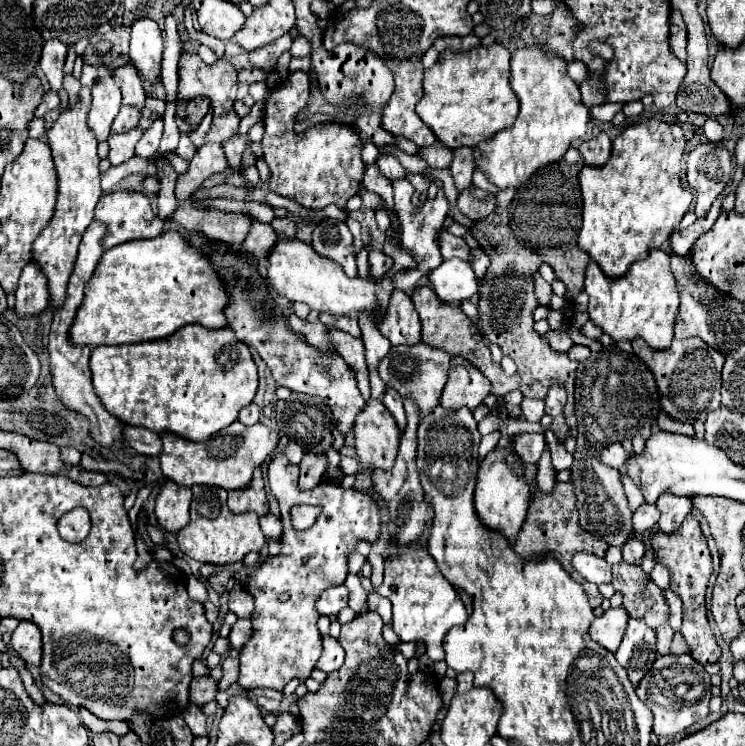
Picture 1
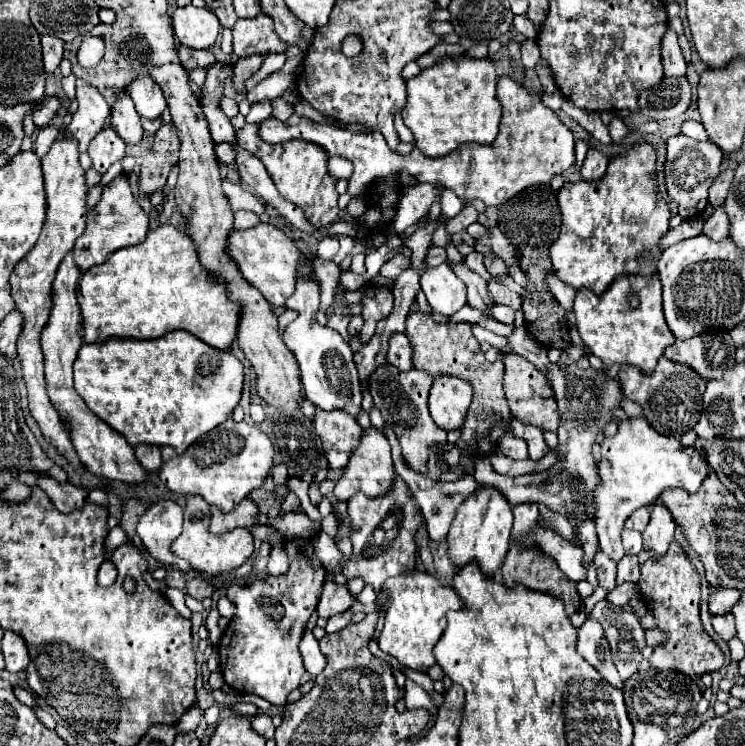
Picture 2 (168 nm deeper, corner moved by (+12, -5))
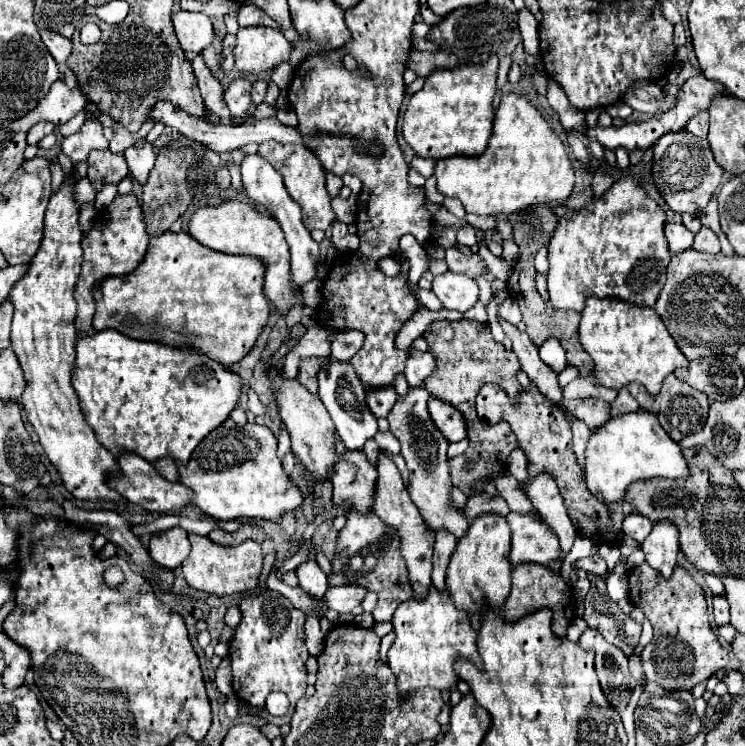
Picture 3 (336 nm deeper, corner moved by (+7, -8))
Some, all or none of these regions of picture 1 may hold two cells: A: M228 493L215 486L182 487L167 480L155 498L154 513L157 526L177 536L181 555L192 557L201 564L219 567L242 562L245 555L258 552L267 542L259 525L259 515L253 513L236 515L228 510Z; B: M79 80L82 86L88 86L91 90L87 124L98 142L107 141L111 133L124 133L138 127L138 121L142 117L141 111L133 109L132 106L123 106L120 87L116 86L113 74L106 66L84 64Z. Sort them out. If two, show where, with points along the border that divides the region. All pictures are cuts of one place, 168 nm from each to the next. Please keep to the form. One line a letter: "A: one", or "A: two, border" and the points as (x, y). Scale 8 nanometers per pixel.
A: two, border (191, 488), (189, 521), (177, 535)
B: two, border (122, 105), (111, 122), (111, 132)

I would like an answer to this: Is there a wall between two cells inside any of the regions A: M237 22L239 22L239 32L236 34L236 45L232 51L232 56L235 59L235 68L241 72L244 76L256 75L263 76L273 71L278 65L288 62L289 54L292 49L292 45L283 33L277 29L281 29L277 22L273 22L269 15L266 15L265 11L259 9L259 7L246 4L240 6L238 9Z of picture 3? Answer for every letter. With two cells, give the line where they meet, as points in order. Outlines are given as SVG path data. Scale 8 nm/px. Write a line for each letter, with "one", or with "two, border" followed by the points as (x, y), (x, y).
A: two, border (240, 27), (265, 25), (276, 29)

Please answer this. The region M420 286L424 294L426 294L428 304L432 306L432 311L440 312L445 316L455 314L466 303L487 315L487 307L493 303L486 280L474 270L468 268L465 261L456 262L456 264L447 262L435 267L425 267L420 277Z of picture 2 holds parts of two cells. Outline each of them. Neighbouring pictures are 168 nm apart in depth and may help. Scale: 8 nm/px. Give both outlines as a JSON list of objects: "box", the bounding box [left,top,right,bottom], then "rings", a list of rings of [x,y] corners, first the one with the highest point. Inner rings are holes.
[{"box":[447,261,493,315],"rings":[[[465,261],[456,262],[456,264],[454,262],[447,263],[450,269],[452,269],[452,272],[465,284],[465,288],[467,289],[467,304],[487,315],[487,307],[493,301],[489,294],[486,280],[474,270],[468,268]]]},{"box":[420,263,467,316],"rings":[[[448,263],[425,267],[420,286],[433,312],[450,316],[467,303],[465,284],[452,272]]]}]

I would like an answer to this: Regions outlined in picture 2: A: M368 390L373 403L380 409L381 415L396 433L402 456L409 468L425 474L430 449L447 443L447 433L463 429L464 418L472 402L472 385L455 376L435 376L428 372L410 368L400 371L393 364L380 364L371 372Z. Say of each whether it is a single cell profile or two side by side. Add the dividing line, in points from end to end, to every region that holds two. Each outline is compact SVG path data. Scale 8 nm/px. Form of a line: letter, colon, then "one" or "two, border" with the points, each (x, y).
A: two, border (434, 377), (427, 399), (429, 415), (446, 433)

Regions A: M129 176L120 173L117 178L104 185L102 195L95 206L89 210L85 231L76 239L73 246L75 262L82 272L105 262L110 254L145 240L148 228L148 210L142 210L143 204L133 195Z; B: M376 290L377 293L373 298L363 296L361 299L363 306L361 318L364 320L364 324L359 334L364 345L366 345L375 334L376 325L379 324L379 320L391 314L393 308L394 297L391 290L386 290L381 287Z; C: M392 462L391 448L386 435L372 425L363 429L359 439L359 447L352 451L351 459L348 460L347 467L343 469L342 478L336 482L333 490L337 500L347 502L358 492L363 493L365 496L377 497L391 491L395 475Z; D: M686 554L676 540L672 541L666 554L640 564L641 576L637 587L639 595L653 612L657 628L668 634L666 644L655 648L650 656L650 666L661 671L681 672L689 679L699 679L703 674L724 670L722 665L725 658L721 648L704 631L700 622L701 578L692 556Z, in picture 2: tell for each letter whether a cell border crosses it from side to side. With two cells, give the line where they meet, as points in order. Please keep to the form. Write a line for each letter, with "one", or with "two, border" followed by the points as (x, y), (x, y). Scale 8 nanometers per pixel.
A: one
B: one
C: one
D: one

